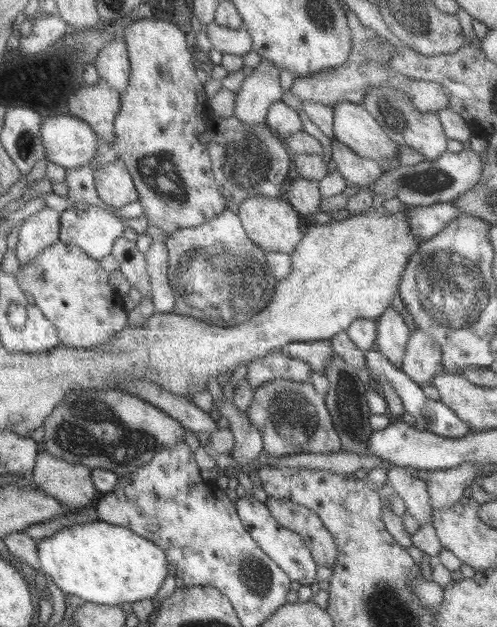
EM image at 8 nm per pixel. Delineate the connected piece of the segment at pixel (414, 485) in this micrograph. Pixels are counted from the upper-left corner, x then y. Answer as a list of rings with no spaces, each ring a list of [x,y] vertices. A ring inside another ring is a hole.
[[[391,466],[387,472],[388,483],[405,502],[407,511],[417,519],[420,526],[433,523],[427,480],[411,475],[412,468]]]

